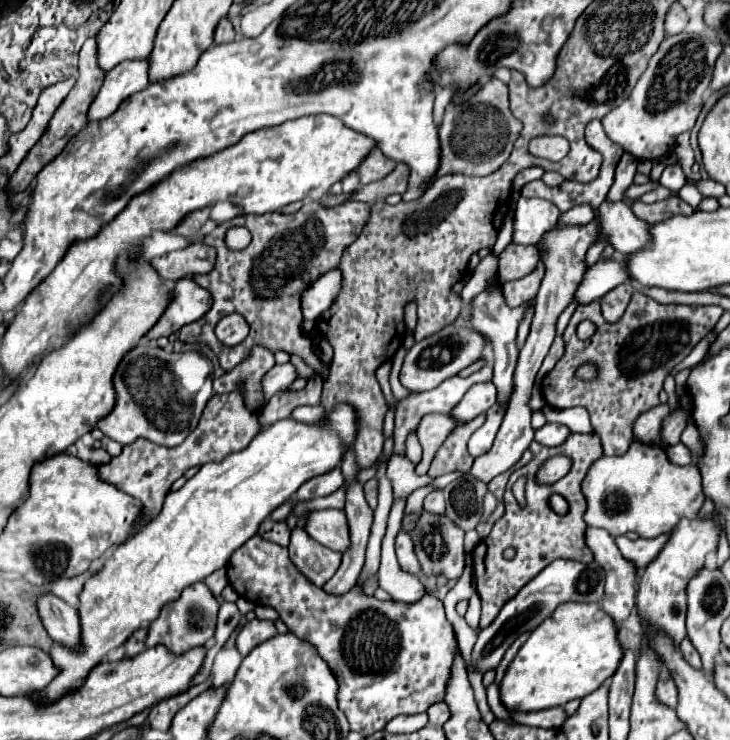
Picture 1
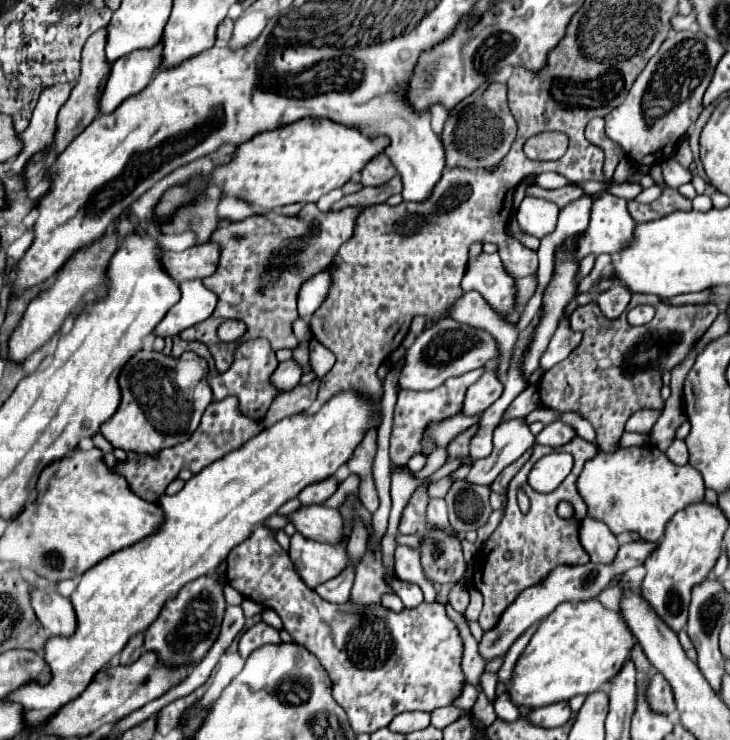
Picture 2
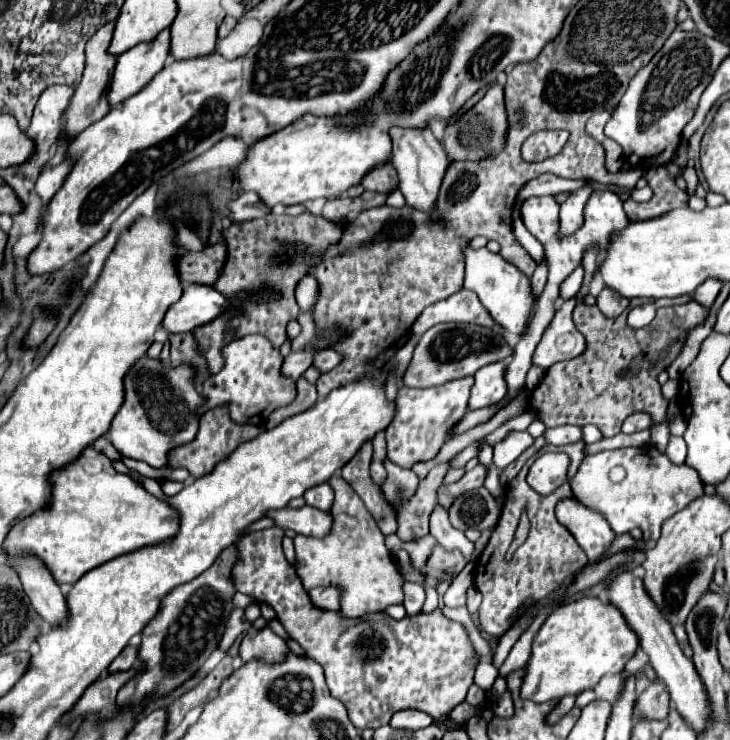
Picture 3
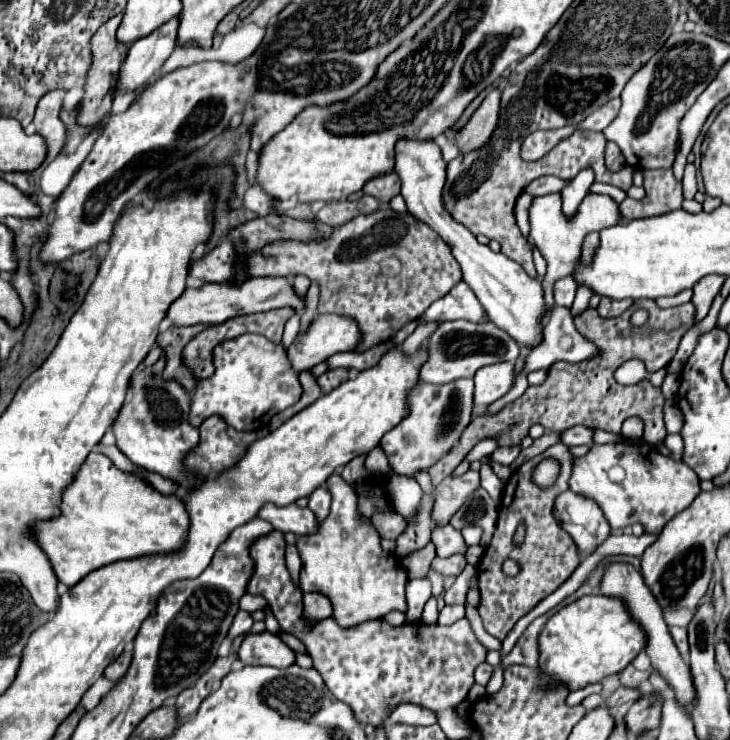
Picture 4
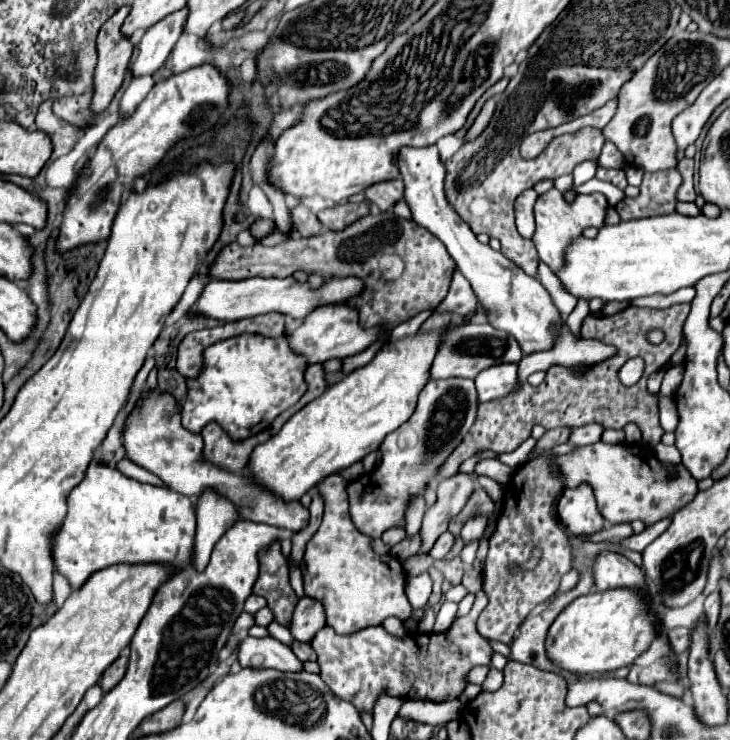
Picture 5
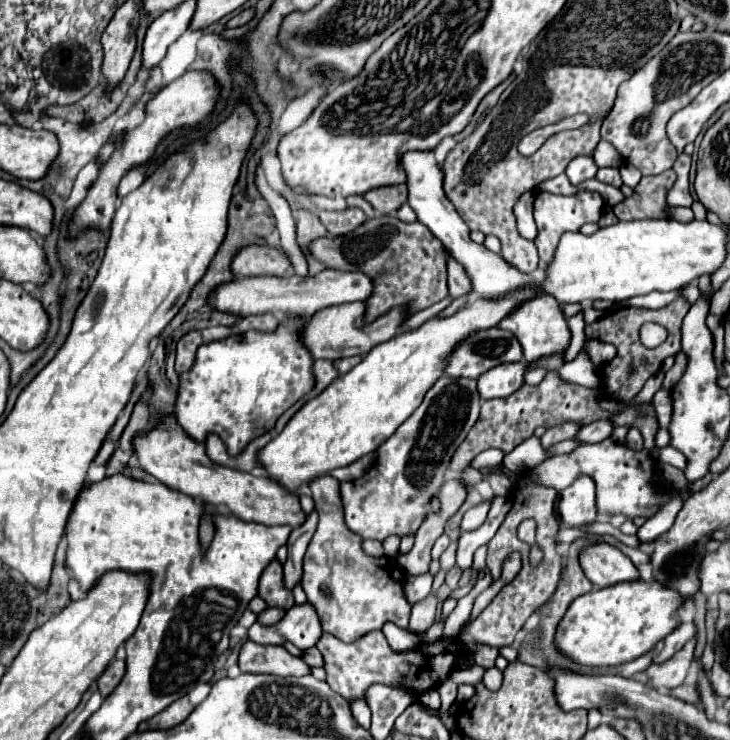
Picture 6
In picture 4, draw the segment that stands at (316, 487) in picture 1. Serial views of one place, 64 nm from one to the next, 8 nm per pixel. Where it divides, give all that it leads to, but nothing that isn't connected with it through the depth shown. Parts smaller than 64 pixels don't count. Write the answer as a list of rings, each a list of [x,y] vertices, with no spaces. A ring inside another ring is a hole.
[[[326,486],[316,488],[316,490],[310,494],[308,500],[310,500],[308,506],[310,506],[310,510],[316,514],[316,518],[318,518],[318,520],[324,520],[324,518],[328,516],[328,512],[330,512],[330,502],[332,502],[332,496],[330,496],[328,488],[326,488]]]

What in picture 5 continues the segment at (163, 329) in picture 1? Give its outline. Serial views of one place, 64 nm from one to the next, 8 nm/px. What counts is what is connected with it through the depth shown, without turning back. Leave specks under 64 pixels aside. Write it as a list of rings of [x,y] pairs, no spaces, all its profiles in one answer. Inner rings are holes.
[[[292,276],[290,278],[246,278],[246,280],[212,280],[198,300],[186,310],[188,316],[206,316],[220,322],[232,322],[242,318],[252,318],[268,312],[282,312],[292,316],[294,320],[304,320],[314,308],[324,304],[334,304],[334,300],[346,300],[348,296],[356,296],[362,290],[362,280],[358,278],[334,278],[324,282],[316,292],[310,290],[308,282],[300,284]]]

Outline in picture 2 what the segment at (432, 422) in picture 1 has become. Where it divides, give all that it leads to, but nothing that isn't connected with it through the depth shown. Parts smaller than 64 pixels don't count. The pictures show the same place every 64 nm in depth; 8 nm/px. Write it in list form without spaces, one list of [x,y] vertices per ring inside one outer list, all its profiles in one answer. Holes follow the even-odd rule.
[[[450,416],[450,420],[442,420],[438,424],[430,424],[430,428],[426,428],[426,438],[424,438],[424,450],[426,450],[426,458],[438,450],[444,448],[456,434],[464,432],[466,428],[470,428],[472,424],[476,424],[480,420],[480,416]]]

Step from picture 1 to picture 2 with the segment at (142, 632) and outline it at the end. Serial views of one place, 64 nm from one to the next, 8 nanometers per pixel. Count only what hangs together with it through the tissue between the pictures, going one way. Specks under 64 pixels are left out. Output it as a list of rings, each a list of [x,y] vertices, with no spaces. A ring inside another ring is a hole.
[[[136,634],[128,644],[126,648],[120,652],[120,662],[122,664],[132,664],[140,658],[142,654],[142,642],[144,642],[144,634]]]

